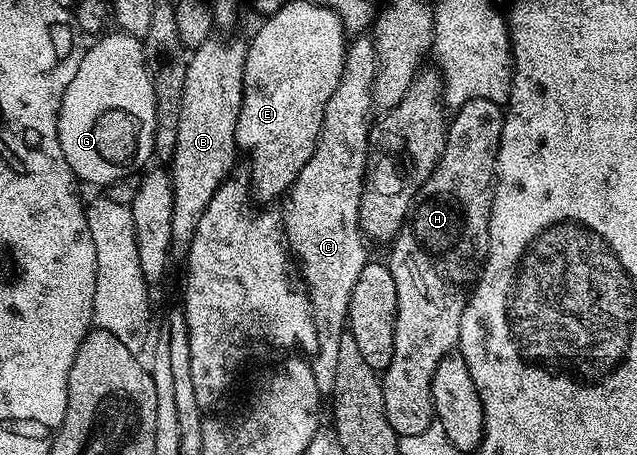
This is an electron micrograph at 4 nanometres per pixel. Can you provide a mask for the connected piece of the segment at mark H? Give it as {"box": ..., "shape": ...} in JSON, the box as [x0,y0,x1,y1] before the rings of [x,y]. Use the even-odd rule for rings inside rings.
{"box":[382,99,505,438],"shape":[[[470,99],[466,104],[459,106],[455,110],[456,118],[451,118],[448,126],[448,142],[444,144],[444,150],[440,156],[440,164],[422,183],[418,195],[412,200],[412,208],[408,211],[408,217],[404,220],[404,225],[400,229],[394,240],[391,242],[392,254],[386,257],[388,270],[394,275],[394,287],[398,290],[398,311],[396,312],[396,322],[394,323],[394,359],[382,371],[382,399],[385,403],[386,419],[389,420],[390,427],[394,429],[399,438],[418,435],[421,431],[426,431],[426,427],[434,424],[434,414],[432,412],[432,380],[434,371],[438,363],[447,353],[453,352],[460,344],[460,328],[462,327],[462,313],[468,306],[468,296],[472,293],[476,284],[476,278],[480,275],[480,270],[484,267],[484,261],[488,258],[488,240],[490,239],[490,207],[492,206],[492,190],[496,188],[496,160],[498,159],[498,147],[500,146],[500,136],[504,126],[505,110],[498,103],[490,99]]]}

